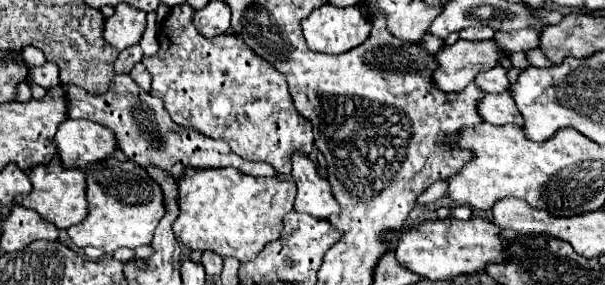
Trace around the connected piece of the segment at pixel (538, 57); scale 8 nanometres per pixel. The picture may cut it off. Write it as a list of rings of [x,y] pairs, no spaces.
[[[532,50],[532,52],[528,52],[526,56],[528,56],[528,60],[530,60],[530,64],[532,64],[532,66],[540,66],[540,68],[554,66],[554,64],[544,56],[544,52],[540,52],[540,50]]]

